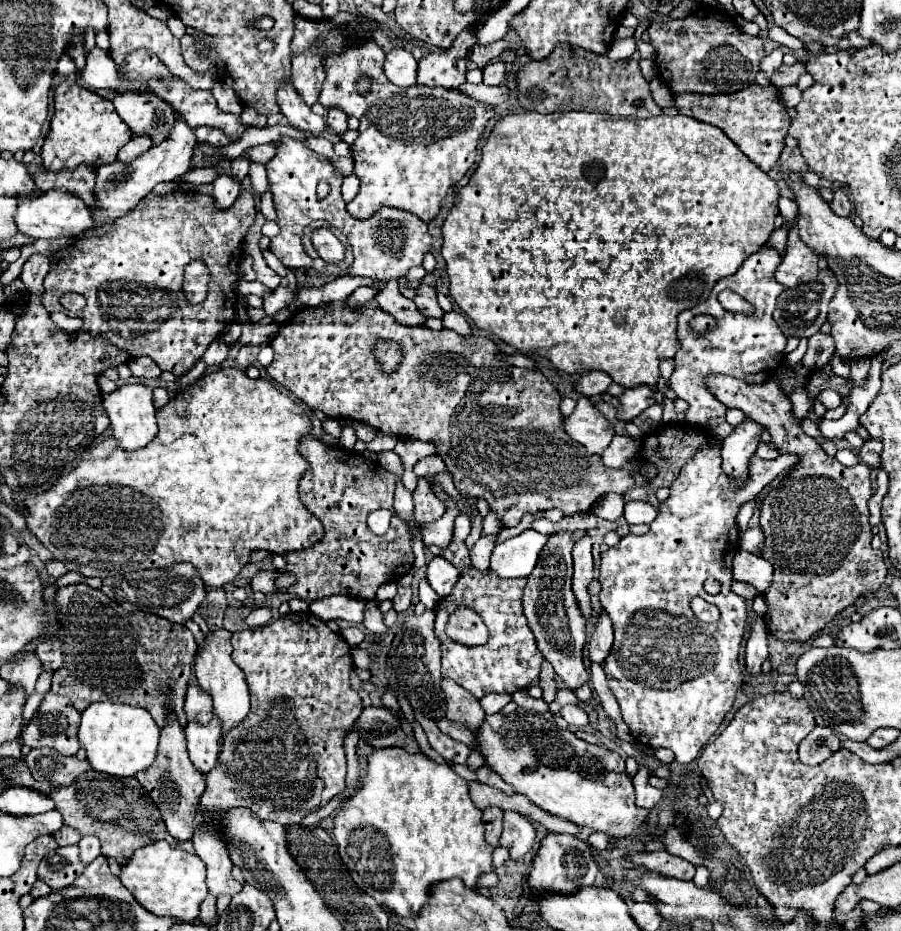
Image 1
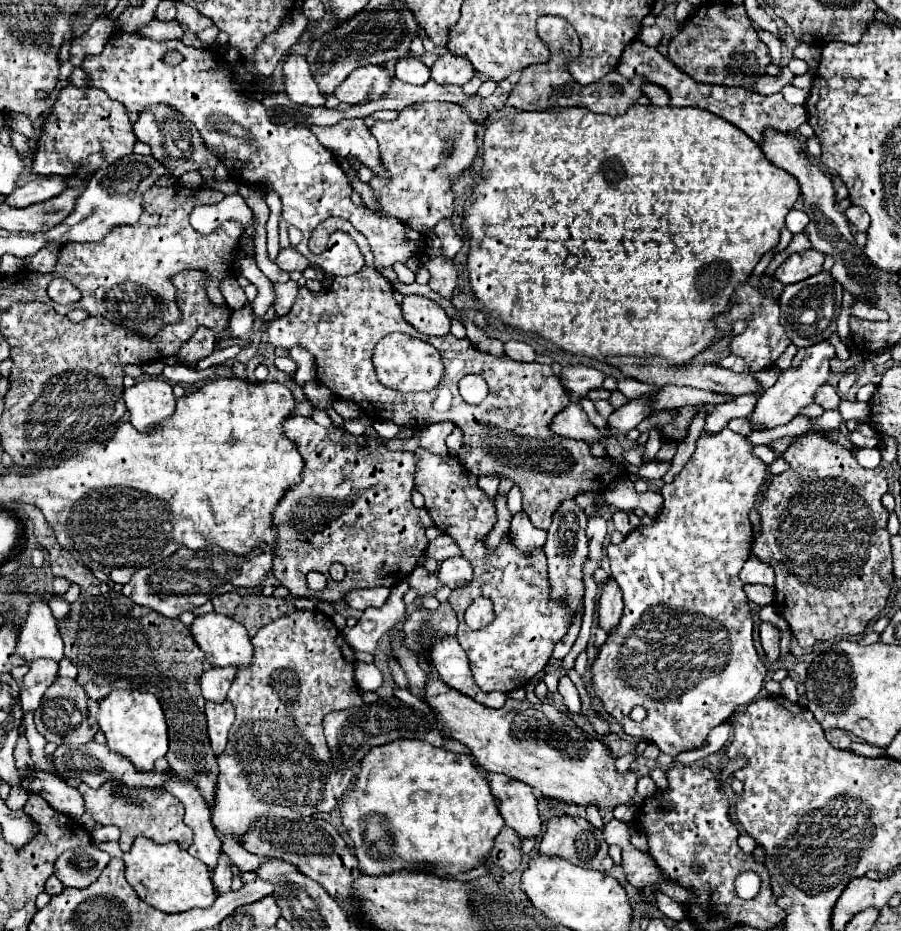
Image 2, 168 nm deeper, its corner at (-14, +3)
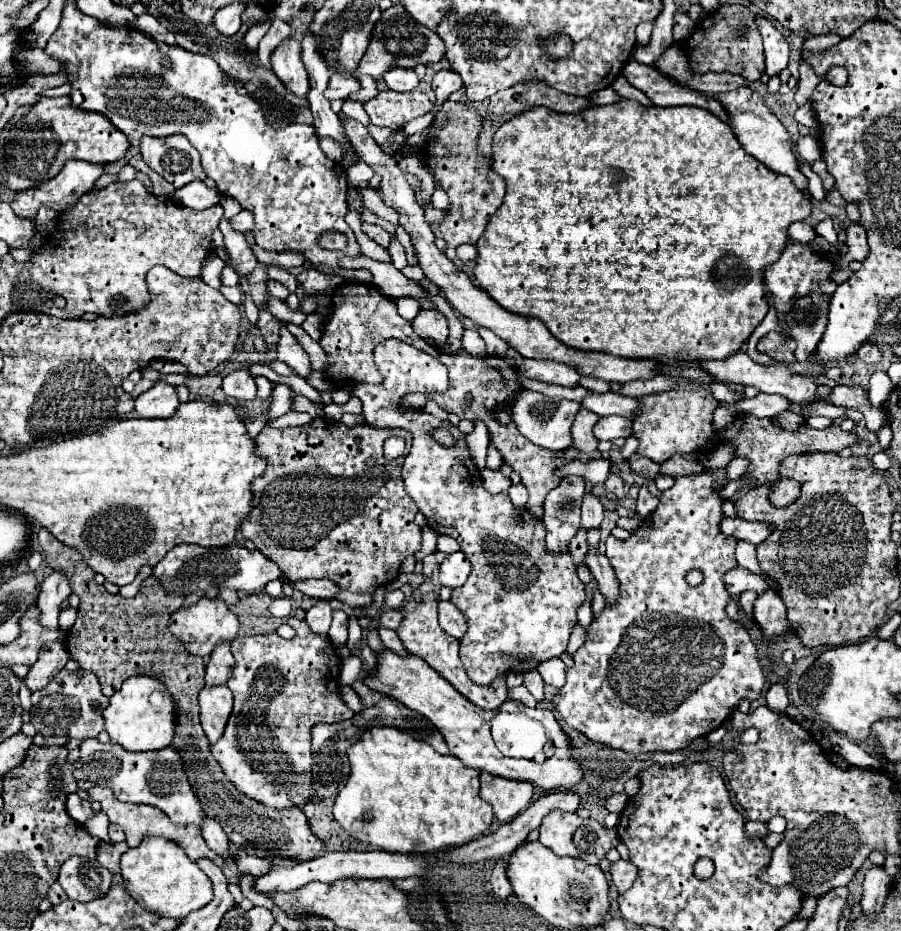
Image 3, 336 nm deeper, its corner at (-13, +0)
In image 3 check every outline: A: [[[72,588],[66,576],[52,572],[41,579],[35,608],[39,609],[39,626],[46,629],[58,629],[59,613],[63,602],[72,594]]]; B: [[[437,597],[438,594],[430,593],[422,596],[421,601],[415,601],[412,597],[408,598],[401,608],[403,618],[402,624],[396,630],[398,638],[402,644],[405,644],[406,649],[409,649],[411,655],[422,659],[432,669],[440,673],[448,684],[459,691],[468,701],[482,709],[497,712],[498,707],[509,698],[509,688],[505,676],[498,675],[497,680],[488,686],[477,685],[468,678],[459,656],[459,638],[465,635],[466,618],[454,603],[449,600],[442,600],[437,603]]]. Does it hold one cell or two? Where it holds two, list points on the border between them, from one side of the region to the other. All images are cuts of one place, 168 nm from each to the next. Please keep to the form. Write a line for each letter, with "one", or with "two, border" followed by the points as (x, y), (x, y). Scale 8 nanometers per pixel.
A: one
B: two, border (439, 603), (437, 605), (438, 623), (448, 633), (458, 638)

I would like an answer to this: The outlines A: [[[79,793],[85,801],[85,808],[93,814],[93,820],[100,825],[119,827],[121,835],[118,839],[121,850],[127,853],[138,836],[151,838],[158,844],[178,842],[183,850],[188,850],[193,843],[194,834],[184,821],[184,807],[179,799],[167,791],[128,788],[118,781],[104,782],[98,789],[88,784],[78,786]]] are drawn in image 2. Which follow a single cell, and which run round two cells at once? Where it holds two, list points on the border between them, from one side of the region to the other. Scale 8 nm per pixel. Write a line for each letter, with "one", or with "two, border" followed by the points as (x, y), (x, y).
A: one

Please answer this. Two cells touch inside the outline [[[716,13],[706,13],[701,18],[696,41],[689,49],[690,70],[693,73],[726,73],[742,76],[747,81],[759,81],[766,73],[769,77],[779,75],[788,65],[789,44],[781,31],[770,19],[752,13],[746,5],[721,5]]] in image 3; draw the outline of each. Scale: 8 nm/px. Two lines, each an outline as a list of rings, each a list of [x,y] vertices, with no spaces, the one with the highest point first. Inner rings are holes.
[[[721,5],[716,13],[706,13],[701,18],[696,41],[689,49],[690,70],[693,73],[726,73],[742,76],[747,81],[759,81],[765,73],[765,54],[762,36],[758,34],[752,13],[746,5]]]
[[[755,14],[755,24],[758,34],[762,36],[765,54],[765,73],[769,77],[779,75],[788,65],[789,44],[781,31],[770,22],[770,19]]]

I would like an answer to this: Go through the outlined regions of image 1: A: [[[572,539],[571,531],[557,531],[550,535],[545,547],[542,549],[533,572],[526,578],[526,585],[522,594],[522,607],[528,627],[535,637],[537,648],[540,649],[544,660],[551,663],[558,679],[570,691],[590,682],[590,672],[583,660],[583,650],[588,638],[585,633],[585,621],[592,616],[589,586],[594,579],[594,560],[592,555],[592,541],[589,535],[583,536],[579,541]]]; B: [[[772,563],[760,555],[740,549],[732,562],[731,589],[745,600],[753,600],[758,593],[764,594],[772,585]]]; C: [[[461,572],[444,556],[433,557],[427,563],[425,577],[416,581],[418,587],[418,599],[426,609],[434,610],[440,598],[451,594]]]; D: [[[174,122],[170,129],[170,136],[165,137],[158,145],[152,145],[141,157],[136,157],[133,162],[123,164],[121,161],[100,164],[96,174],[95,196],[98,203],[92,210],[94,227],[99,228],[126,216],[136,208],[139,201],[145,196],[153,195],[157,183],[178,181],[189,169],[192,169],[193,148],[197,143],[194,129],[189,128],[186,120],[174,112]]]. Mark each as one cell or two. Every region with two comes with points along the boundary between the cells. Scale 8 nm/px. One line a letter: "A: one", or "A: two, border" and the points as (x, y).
A: two, border (574, 543), (571, 547), (571, 590), (581, 616), (585, 620)
B: two, border (733, 580), (742, 580), (745, 583), (749, 583), (758, 592)
C: two, border (425, 576), (428, 584), (440, 597)
D: one

